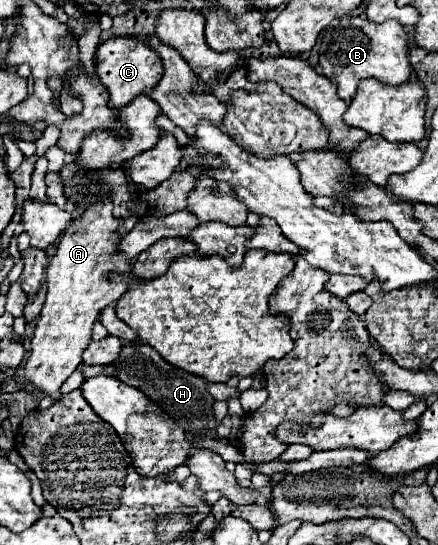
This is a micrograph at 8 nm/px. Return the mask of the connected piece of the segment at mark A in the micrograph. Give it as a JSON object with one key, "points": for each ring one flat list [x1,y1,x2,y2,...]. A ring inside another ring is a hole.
{"points":[[103,202,75,216,57,244,57,254,47,266,47,300,31,338,25,378,29,378,29,384,39,392,55,400,59,400,61,396,61,384,81,364,81,352,91,342,91,328,99,318,99,312,119,300,127,290,125,282,109,282,103,278,105,272,131,270,131,262,121,258,117,252,119,238,115,238,113,234,121,220,113,218,111,210,113,204]]}

